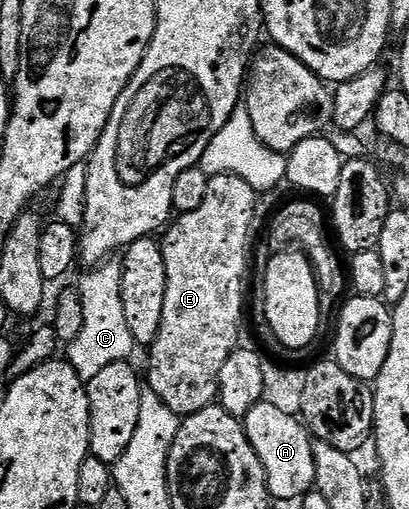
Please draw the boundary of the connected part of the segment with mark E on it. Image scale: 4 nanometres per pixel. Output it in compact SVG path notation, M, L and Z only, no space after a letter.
M234 174L212 175L203 204L199 204L195 212L180 215L176 219L178 222L174 221L160 239L167 268L166 296L162 324L159 325L153 344L147 350L147 386L176 414L194 414L218 401L219 372L223 372L223 364L227 364L233 351L238 349L240 342L237 341L241 338L241 309L245 306L245 286L241 281L245 278L245 265L249 262L249 233L253 230L257 198L258 191L253 190L247 180L239 180L239 176Z

